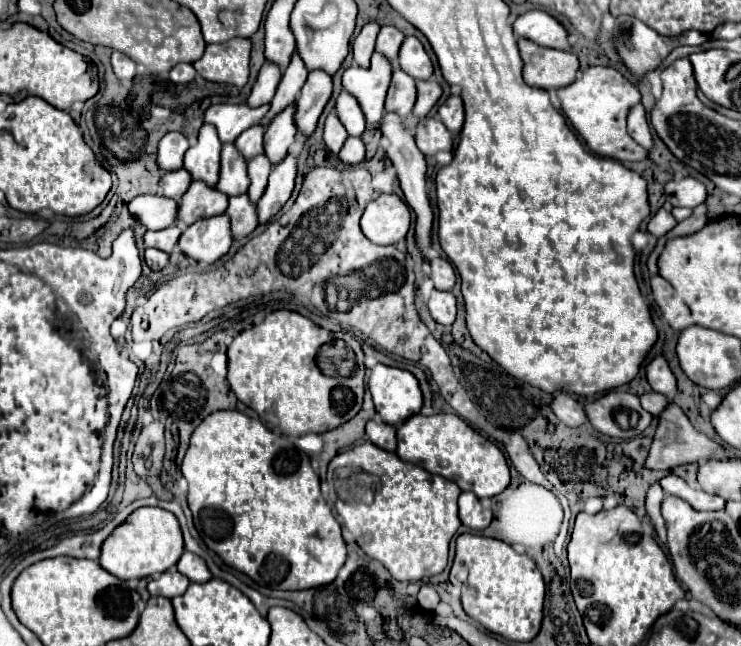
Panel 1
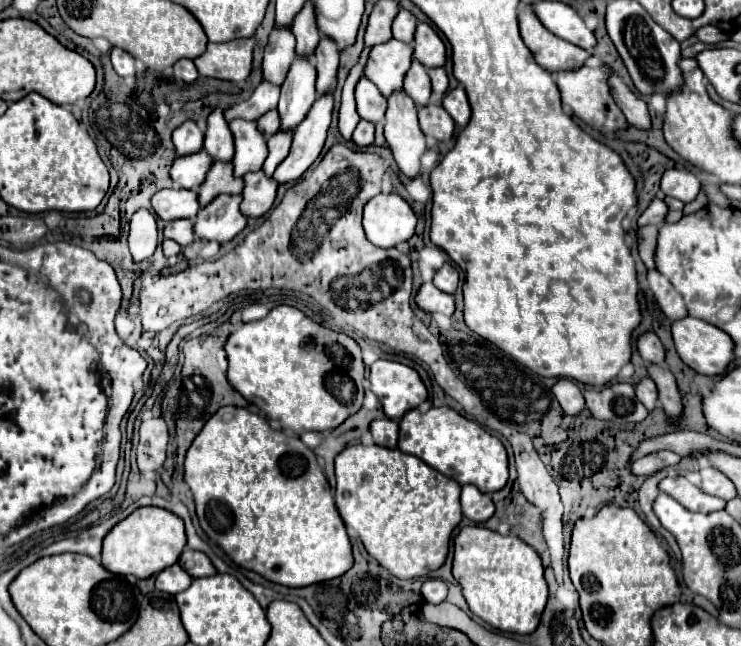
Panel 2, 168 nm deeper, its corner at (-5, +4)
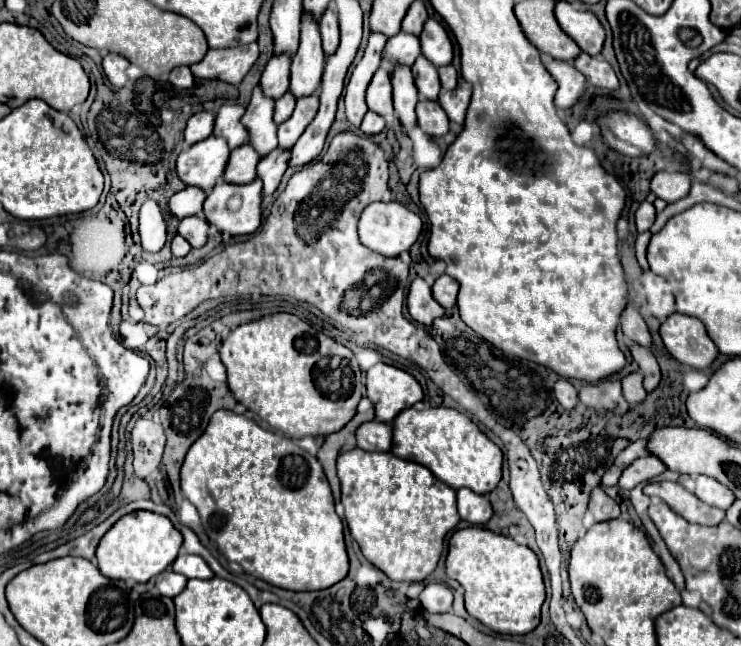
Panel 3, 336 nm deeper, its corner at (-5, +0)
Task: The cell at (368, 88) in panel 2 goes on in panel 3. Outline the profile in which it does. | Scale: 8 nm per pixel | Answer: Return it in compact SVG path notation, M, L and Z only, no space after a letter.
M382 65L370 81L370 85L366 89L366 105L370 111L382 115L386 121L386 126L389 127L394 118L394 106L390 75L386 71L386 65Z

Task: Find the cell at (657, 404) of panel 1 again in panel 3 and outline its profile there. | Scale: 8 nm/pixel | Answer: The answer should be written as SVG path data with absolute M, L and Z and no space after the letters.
M640 371L630 373L628 377L624 377L624 379L620 381L620 383L622 383L622 389L624 389L624 397L626 397L628 403L634 405L634 403L640 403L642 399L648 397L648 391L644 389L642 381L644 381L644 375L642 375Z

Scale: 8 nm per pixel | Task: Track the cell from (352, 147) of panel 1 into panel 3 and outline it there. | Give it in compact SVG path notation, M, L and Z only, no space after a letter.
M368 111L362 125L360 125L360 131L370 137L370 135L378 135L382 129L384 129L384 119L380 119L380 115Z

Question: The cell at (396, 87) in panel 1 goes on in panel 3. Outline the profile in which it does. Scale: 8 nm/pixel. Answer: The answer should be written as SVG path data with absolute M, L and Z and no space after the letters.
M420 55L416 59L416 63L412 65L412 75L414 75L414 83L416 83L418 93L424 99L436 101L438 91L440 91L440 81L438 81L438 75L436 75L436 67Z

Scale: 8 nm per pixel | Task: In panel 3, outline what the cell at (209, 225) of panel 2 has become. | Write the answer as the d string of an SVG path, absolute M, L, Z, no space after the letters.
M254 179L248 185L230 185L224 181L216 183L212 193L204 201L204 217L206 217L208 225L216 227L220 233L232 235L232 237L254 233L260 225L260 203L262 203L260 189L262 189L262 183L258 179Z

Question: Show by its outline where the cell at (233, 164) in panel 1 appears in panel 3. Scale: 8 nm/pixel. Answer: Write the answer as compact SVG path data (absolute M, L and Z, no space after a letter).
M254 89L252 101L246 107L244 117L240 119L248 131L248 143L254 147L260 157L266 157L272 149L276 149L276 125L272 121L274 101L264 99L260 89Z

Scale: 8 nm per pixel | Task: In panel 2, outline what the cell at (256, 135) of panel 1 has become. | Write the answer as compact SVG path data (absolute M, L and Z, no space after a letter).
M276 109L268 111L268 115L262 115L258 119L258 129L268 137L268 135L274 135L278 129L280 129L280 115Z

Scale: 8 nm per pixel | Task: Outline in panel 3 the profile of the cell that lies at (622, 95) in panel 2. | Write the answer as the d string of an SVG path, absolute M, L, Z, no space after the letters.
M580 53L580 57L574 59L574 65L594 87L602 87L604 91L616 91L620 87L614 69L602 57L590 57L586 53Z

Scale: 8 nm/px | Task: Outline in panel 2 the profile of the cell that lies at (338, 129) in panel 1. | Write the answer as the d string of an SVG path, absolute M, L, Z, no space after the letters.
M364 47L362 49L362 55L358 59L358 63L352 67L346 83L344 83L344 89L342 89L342 105L340 105L340 119L338 119L338 129L342 133L342 137L346 141L350 141L352 137L352 131L356 129L358 121L360 121L360 115L356 111L356 99L354 99L354 87L356 83L360 81L362 77L362 71L364 71L364 65L368 61L368 51L370 47Z

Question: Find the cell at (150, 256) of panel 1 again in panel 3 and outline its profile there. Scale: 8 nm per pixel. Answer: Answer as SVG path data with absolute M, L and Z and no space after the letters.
M176 235L174 239L172 239L172 255L174 257L186 257L186 253L192 249L190 247L190 243L186 243L186 239L184 237L180 237L180 235Z

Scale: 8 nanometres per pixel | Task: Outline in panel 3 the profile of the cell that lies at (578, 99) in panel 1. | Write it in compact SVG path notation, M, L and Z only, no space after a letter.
M550 61L546 69L558 83L558 91L554 99L556 107L572 109L580 101L580 97L586 93L584 75L572 63L564 63L564 61Z

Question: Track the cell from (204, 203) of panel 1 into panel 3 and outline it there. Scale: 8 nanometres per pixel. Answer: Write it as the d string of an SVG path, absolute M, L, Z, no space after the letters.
M244 143L242 147L238 147L236 151L230 153L222 181L232 183L232 185L252 183L252 179L256 179L258 161L260 161L260 157L256 155L256 151L252 151L252 147L248 143Z

